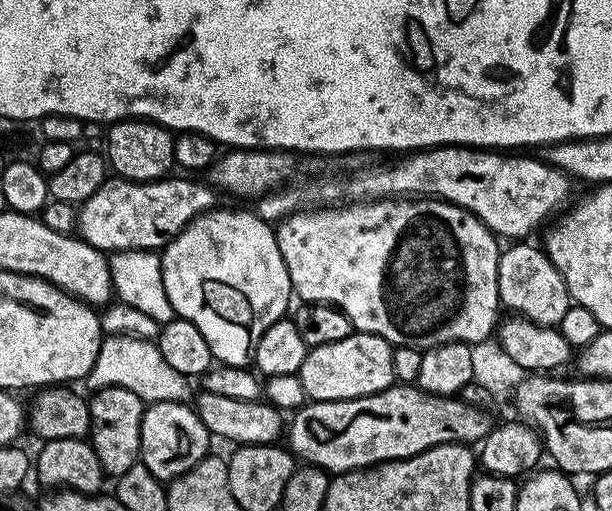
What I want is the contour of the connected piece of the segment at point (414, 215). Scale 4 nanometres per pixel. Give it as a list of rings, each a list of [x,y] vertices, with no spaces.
[[[392,196],[365,202],[349,202],[341,206],[304,208],[278,223],[275,239],[277,248],[281,248],[281,260],[285,260],[285,268],[289,272],[291,289],[296,299],[303,302],[327,302],[330,306],[338,306],[341,312],[345,312],[345,316],[349,316],[356,331],[381,336],[386,342],[391,343],[392,347],[412,346],[424,351],[446,342],[474,344],[490,339],[500,321],[501,303],[497,284],[497,264],[501,246],[498,246],[500,243],[488,226],[476,214],[471,214],[462,206],[455,206],[451,202],[430,196]]]

